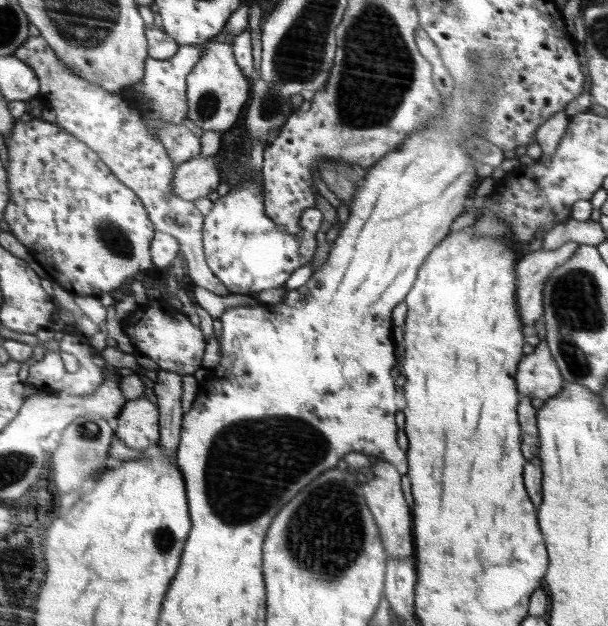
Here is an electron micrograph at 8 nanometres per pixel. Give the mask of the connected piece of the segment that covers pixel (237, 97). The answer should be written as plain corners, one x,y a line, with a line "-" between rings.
226,30
220,31
213,36
206,46
199,63
190,72
186,96
189,98
189,117
191,122
205,132
231,128
237,118
241,118
241,110
249,98
249,82
242,73
240,66
237,66
233,54
233,39
235,36
228,34

